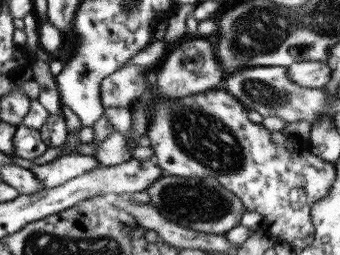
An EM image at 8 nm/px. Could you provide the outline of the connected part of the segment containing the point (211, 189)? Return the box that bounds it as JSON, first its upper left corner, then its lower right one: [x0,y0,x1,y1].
[146,174,246,234]

